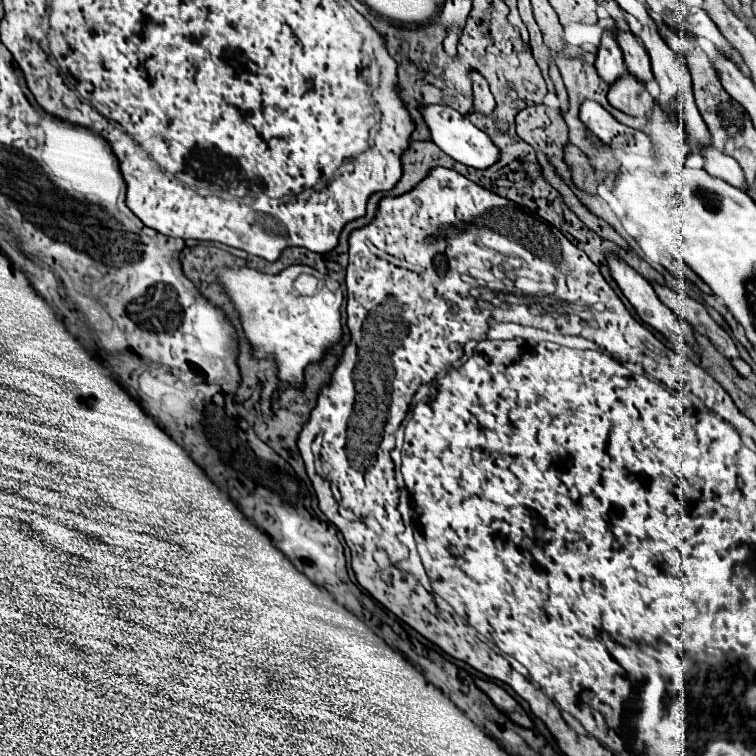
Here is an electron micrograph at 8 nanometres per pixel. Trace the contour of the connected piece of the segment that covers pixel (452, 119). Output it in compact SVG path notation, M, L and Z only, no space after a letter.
M422 105L420 113L424 117L424 123L430 129L432 141L444 153L448 153L452 159L456 159L456 161L460 161L464 165L476 167L476 169L486 169L486 167L494 165L498 161L500 153L498 153L498 147L490 141L490 137L484 131L480 131L468 117L460 115L456 109L446 107L446 105L426 105L426 107Z

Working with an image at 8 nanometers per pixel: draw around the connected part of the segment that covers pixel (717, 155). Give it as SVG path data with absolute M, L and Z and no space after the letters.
M712 145L708 147L708 151L704 151L702 157L704 157L704 169L708 169L710 175L716 175L716 177L732 183L734 187L738 187L742 191L748 191L748 183L746 183L744 171L736 163L736 159L716 151Z

